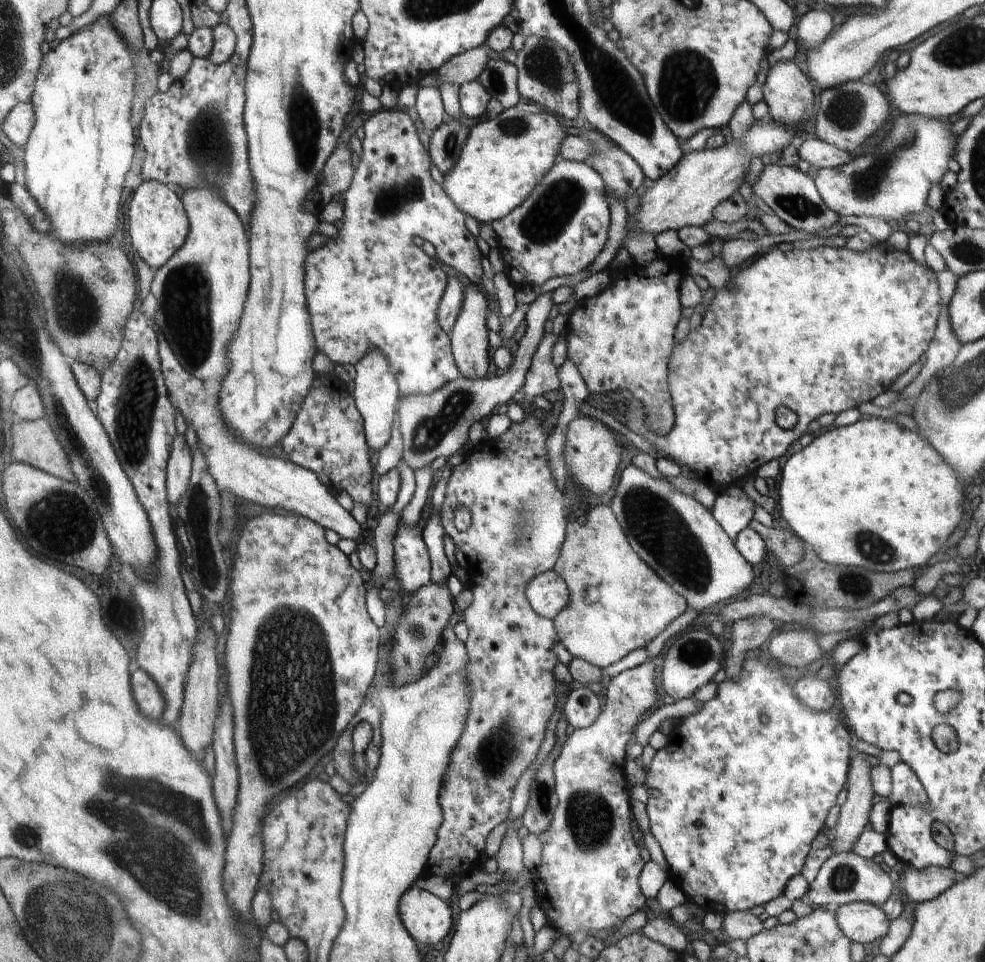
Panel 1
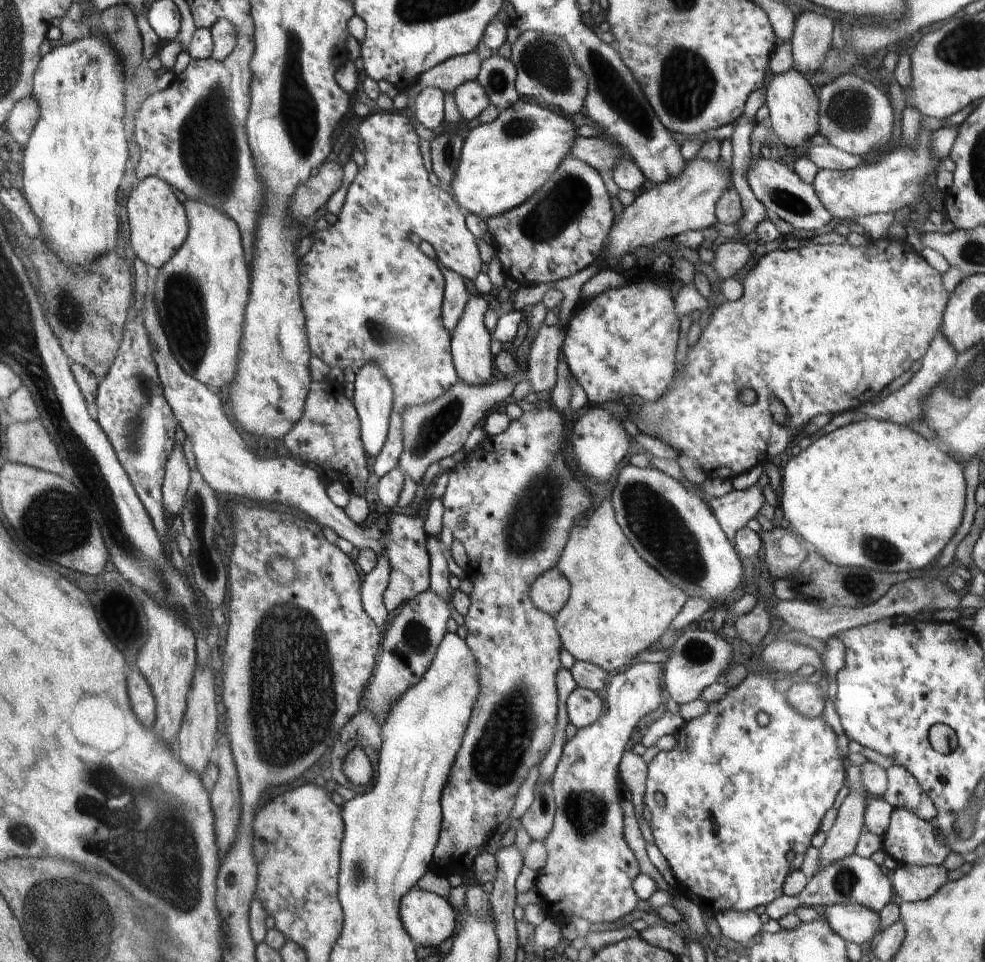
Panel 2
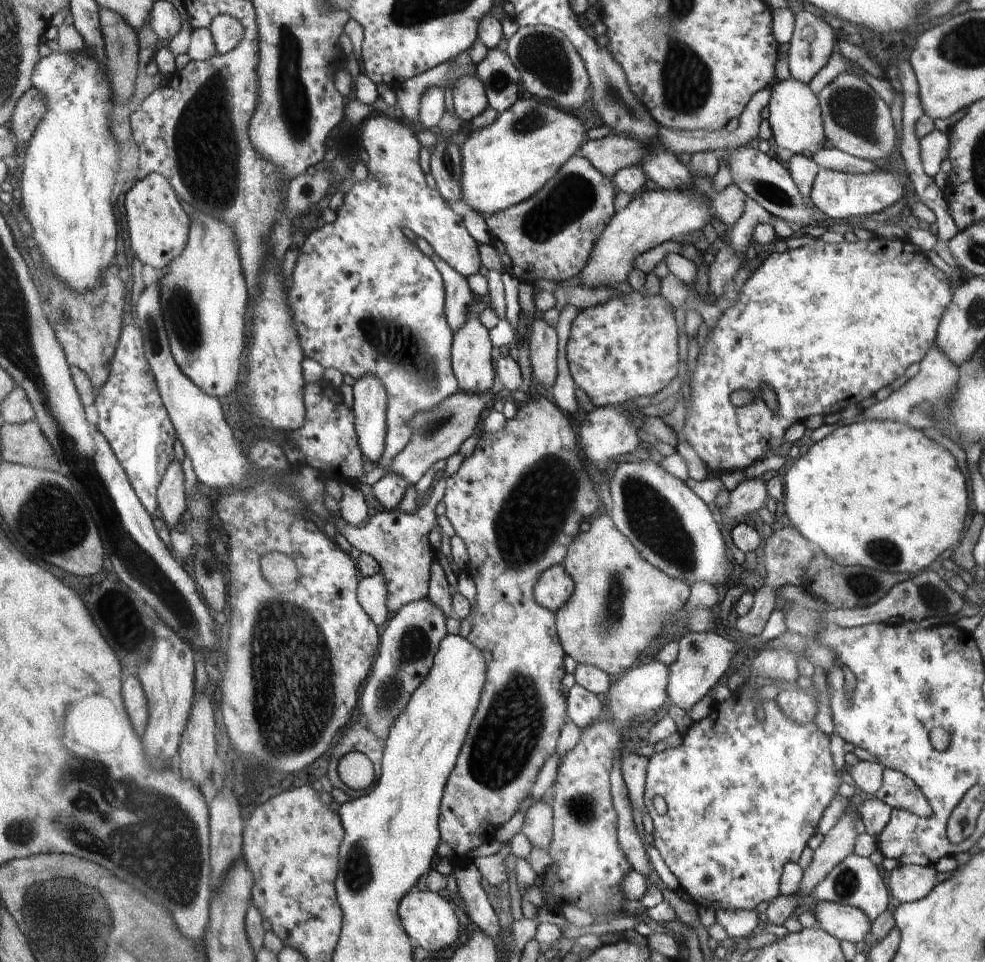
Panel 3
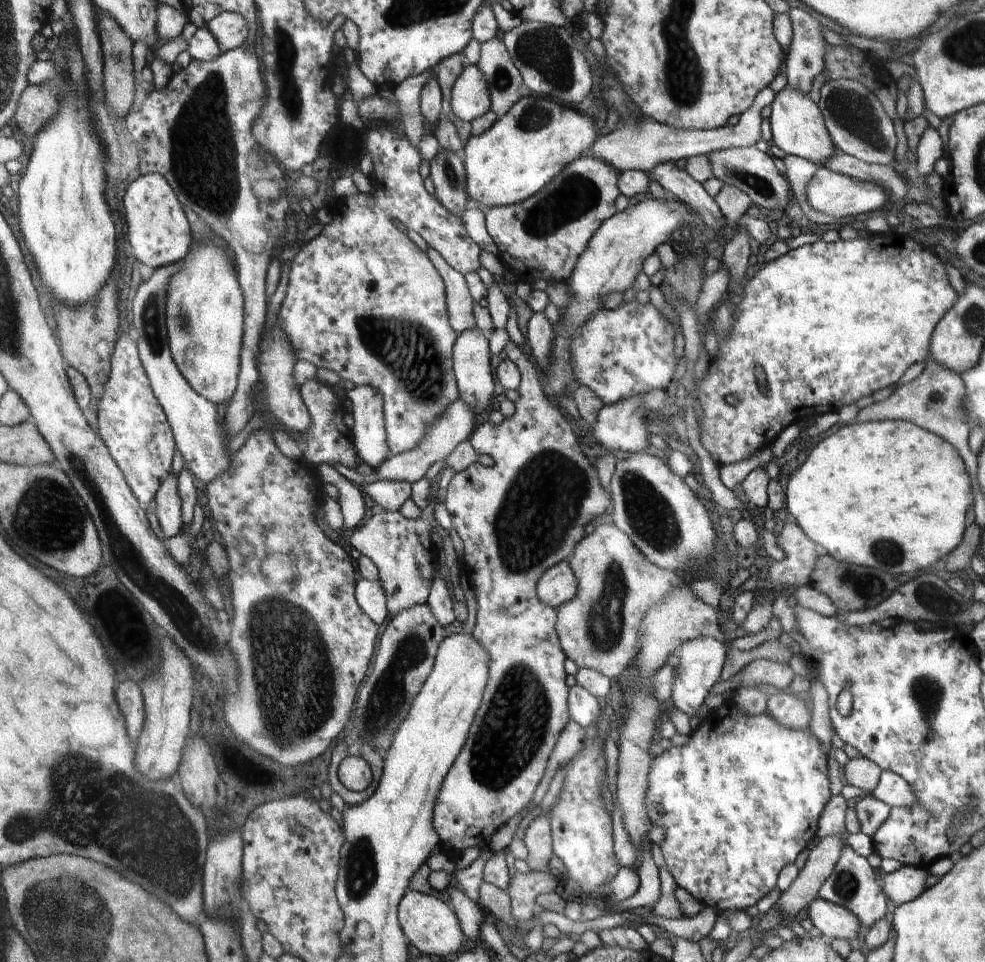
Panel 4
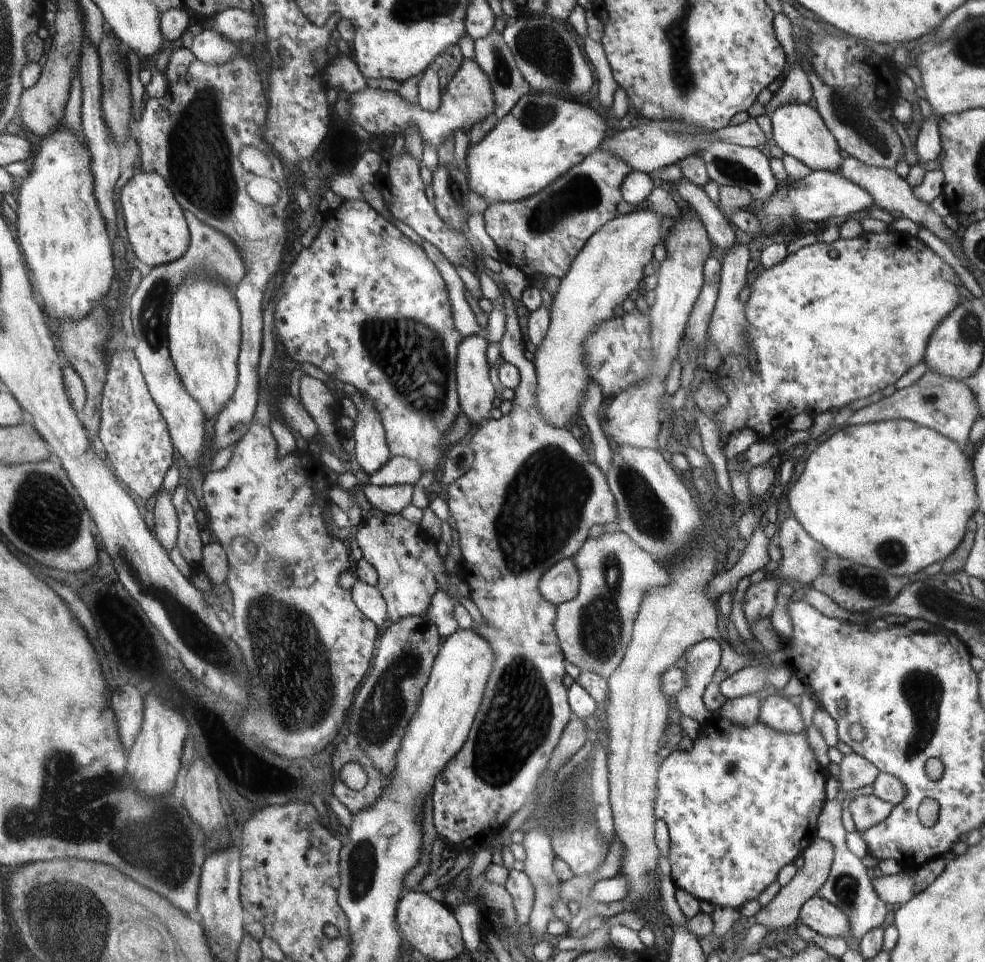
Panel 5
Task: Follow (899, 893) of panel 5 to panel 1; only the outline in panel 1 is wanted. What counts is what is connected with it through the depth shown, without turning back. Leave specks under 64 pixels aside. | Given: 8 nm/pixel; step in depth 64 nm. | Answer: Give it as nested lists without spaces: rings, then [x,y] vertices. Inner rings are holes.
[[[905,865],[904,870],[902,870],[902,872],[898,872],[898,876],[900,890],[905,891],[911,903],[920,903],[932,900],[933,898],[936,898],[938,894],[946,892],[946,888],[950,888],[954,882],[959,881],[956,880],[956,871],[952,870],[950,867],[944,868],[929,866],[927,869],[918,870],[917,868]]]

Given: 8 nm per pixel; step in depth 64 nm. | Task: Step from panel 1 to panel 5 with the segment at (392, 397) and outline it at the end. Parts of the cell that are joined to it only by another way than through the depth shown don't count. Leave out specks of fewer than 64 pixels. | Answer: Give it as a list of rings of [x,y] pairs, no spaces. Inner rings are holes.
[[[356,391],[349,398],[356,407],[353,452],[360,467],[372,476],[392,458],[386,432],[370,395]]]

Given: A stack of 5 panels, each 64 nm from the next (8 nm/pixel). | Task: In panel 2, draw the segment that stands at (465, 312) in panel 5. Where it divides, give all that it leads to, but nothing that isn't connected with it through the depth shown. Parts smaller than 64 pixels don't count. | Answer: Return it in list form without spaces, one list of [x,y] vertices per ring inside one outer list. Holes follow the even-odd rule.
[[[445,265],[442,271],[445,280],[442,303],[443,324],[451,332],[460,322],[471,295],[460,274]]]

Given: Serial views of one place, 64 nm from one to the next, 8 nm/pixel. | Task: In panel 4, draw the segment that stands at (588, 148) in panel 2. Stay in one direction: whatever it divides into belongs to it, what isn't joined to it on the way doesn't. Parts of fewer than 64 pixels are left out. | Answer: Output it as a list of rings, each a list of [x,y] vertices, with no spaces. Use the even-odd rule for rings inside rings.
[[[770,89],[760,92],[755,98],[751,108],[741,115],[736,126],[724,126],[718,129],[680,129],[673,128],[652,118],[644,120],[638,127],[617,127],[608,135],[601,138],[591,146],[590,157],[615,167],[616,171],[637,169],[641,172],[651,172],[658,164],[664,162],[676,163],[682,158],[690,159],[695,155],[712,155],[714,152],[733,148],[755,146],[761,138],[761,110],[770,105],[775,98],[775,93]]]

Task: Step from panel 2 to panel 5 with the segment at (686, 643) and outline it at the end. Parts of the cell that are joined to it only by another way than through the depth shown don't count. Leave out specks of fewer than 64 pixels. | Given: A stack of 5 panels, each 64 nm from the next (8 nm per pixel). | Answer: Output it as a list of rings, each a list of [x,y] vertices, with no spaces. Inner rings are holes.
[[[714,640],[701,641],[682,656],[686,660],[683,670],[685,684],[674,700],[682,715],[692,718],[700,726],[711,716],[705,708],[703,695],[720,667],[721,657],[721,644]]]

